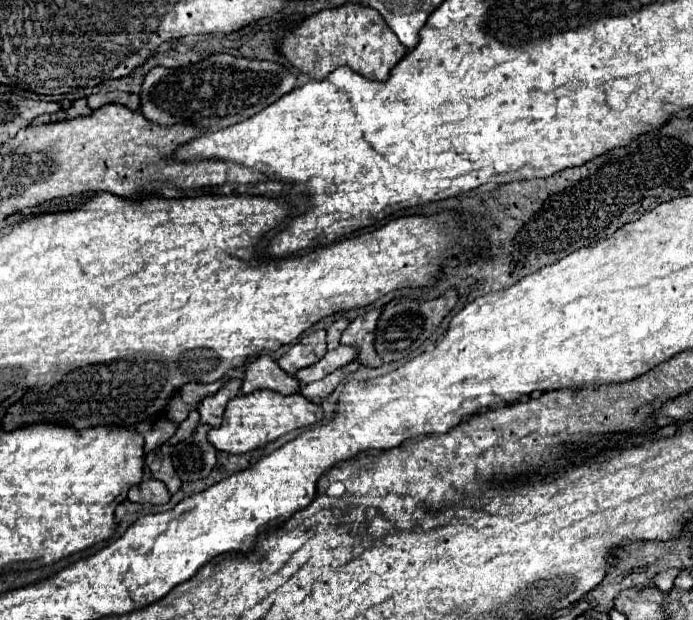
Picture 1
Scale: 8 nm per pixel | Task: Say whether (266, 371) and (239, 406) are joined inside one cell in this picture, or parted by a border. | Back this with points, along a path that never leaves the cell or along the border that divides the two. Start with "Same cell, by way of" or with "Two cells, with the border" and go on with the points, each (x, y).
Two cells, with the border (241, 392), (250, 394), (257, 390), (274, 390), (279, 392), (279, 394), (283, 394), (283, 396), (300, 393)

